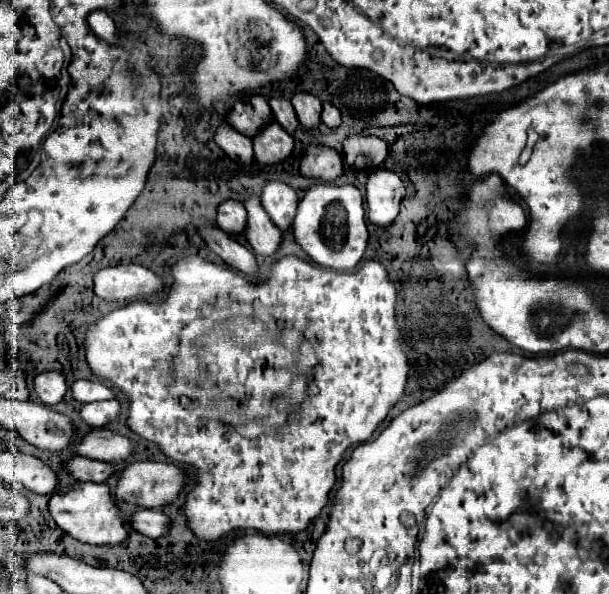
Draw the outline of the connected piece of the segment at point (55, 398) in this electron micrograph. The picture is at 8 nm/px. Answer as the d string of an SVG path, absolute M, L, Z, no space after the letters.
M45 371L35 375L33 379L33 391L35 397L43 403L43 405L55 405L59 403L65 393L67 393L67 381L63 373L57 371Z

